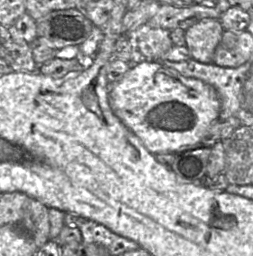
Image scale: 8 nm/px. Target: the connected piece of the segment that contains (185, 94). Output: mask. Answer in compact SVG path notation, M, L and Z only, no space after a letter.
M158 61L131 64L123 78L110 84L108 103L114 115L128 128L153 155L161 152L176 153L183 146L207 141L210 126L219 118L221 102L216 90L205 82L181 75Z

